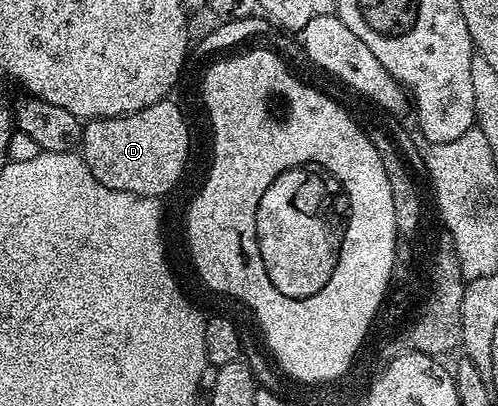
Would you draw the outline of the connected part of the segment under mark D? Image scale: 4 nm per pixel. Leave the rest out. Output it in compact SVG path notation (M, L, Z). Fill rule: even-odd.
M172 100L155 102L150 104L150 108L142 108L133 114L123 114L120 118L93 118L82 130L82 157L93 176L102 184L106 184L106 188L114 188L131 194L140 194L143 198L160 198L165 196L164 194L170 193L175 188L176 181L184 174L184 164L188 160L188 122L184 119L183 112L172 103Z

